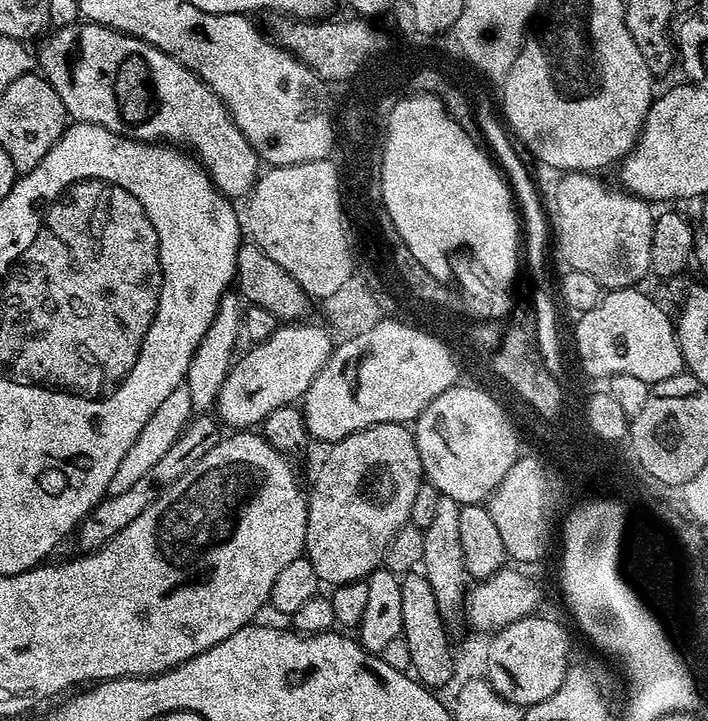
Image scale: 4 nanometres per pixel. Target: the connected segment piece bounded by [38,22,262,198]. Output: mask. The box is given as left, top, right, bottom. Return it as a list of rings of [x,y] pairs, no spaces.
[[[77,22],[65,28],[55,29],[51,34],[53,36],[45,35],[43,37],[43,40],[45,40],[44,45],[40,48],[40,56],[38,52],[38,68],[44,79],[50,82],[50,86],[54,86],[54,90],[58,90],[58,98],[62,98],[62,106],[66,106],[69,117],[75,123],[102,126],[106,130],[116,132],[118,135],[131,140],[142,140],[145,144],[167,142],[169,145],[179,146],[181,149],[187,150],[198,157],[200,163],[204,165],[204,169],[208,171],[208,176],[216,184],[216,189],[224,193],[225,196],[229,198],[241,196],[241,198],[244,198],[251,193],[252,185],[255,184],[257,176],[262,171],[262,161],[250,146],[250,142],[242,134],[242,130],[238,130],[238,126],[233,122],[232,116],[228,112],[228,107],[218,98],[218,94],[214,94],[214,90],[210,90],[210,86],[206,86],[206,82],[200,79],[195,72],[192,72],[186,66],[182,66],[182,62],[178,62],[170,54],[150,46],[150,42],[142,42],[138,38],[116,32],[113,28],[107,28],[101,24]]]

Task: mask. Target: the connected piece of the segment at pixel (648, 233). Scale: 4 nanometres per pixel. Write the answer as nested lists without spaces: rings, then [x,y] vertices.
[[[565,172],[559,178],[560,181],[556,184],[556,226],[554,222],[554,244],[560,247],[560,256],[568,263],[567,267],[573,272],[581,272],[582,274],[590,274],[600,285],[606,289],[611,290],[614,288],[635,288],[641,282],[640,279],[645,275],[646,277],[650,272],[650,242],[654,234],[654,226],[652,221],[654,219],[654,211],[652,212],[653,205],[649,201],[642,200],[638,196],[633,196],[631,192],[625,190],[623,187],[615,186],[611,188],[604,180],[599,180],[599,175],[591,172]]]

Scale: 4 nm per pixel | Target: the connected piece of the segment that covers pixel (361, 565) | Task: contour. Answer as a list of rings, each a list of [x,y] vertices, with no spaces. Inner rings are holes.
[[[379,424],[378,426],[370,426],[366,430],[358,430],[354,434],[350,434],[346,438],[335,441],[331,445],[332,448],[328,452],[328,457],[324,461],[319,461],[320,469],[316,472],[316,477],[312,480],[312,488],[307,489],[308,498],[308,521],[306,522],[306,542],[304,550],[306,558],[314,566],[314,574],[321,582],[328,586],[338,584],[352,584],[356,580],[364,580],[378,567],[381,567],[382,561],[385,559],[385,552],[390,546],[392,540],[398,534],[401,527],[410,521],[410,506],[414,506],[414,497],[417,496],[420,485],[425,483],[424,467],[422,466],[422,458],[418,458],[418,446],[416,438],[411,427],[403,424]]]

